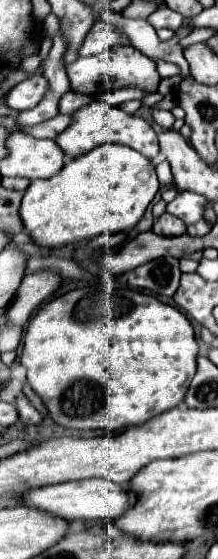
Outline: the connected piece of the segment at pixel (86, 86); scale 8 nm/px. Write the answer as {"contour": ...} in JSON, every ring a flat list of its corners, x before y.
{"contour":[[112,46,106,52,92,56,92,58,78,58,76,62,66,66,72,90,88,94,88,96,98,96,104,92,112,92,124,86,138,86,150,92,156,92,156,86,160,82,160,76,156,72,156,66,150,58,146,58,140,50,132,48,132,46]]}

